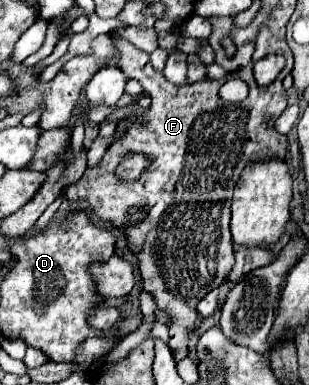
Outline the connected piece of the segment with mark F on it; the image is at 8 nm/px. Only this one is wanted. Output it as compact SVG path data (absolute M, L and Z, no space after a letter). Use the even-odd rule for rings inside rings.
M109 32L113 46L117 48L117 66L121 64L121 70L125 76L135 78L143 90L151 90L153 102L147 110L147 114L137 114L127 120L121 120L119 126L129 126L123 140L109 146L101 158L101 162L95 168L87 168L83 178L77 182L77 192L81 200L85 200L89 206L93 206L93 212L101 220L109 220L113 226L123 228L129 236L131 250L137 254L139 270L143 276L143 288L151 290L155 294L155 302L159 310L167 310L171 314L171 348L175 350L175 360L181 360L187 356L187 340L189 332L199 326L201 316L195 310L195 304L213 288L219 288L223 280L227 278L231 264L233 264L233 240L229 232L229 218L231 218L231 198L233 198L233 186L245 168L247 162L255 160L267 160L267 158L285 158L287 154L287 136L279 134L273 124L281 116L281 112L287 108L287 94L283 87L283 79L291 73L293 68L292 52L285 56L285 68L279 73L275 82L267 88L259 88L253 80L252 65L243 70L237 70L229 76L243 78L248 85L249 94L239 104L227 104L219 98L219 88L225 80L199 80L195 84L187 86L175 86L163 78L161 72L155 72L149 64L149 54L135 48L129 40L121 38L119 34ZM127 152L145 152L151 158L151 166L147 172L135 180L135 182L123 182L115 176L115 166Z

